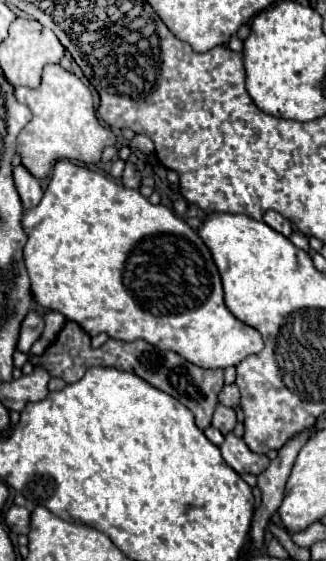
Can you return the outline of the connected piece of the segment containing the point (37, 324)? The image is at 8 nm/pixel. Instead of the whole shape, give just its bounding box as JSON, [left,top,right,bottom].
[17,309,45,353]

